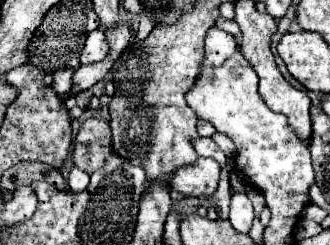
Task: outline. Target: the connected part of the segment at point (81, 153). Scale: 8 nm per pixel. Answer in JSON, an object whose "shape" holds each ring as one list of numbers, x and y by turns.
{"shape":[[86,118,76,134,74,150,72,150,72,162,88,172,94,174,102,162,106,162,106,156,112,152,112,130,110,124,102,118]]}

